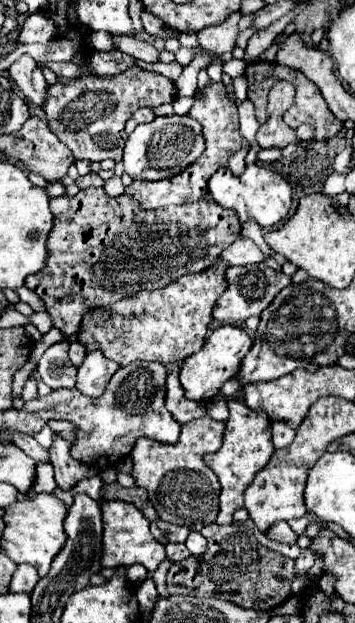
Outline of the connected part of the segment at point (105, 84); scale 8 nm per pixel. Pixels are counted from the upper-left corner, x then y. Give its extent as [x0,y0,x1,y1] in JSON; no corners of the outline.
[44,65,176,163]

